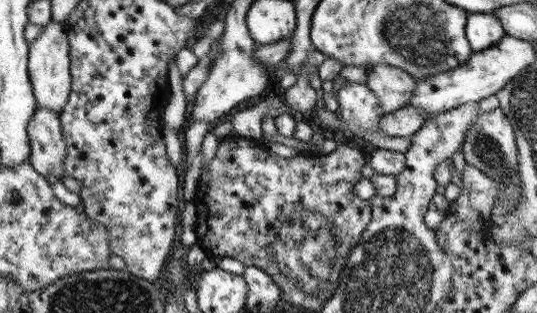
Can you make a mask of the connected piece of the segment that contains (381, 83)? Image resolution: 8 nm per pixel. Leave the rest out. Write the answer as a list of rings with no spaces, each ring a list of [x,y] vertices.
[[[375,64],[368,72],[366,86],[374,93],[382,114],[389,114],[403,108],[412,97],[415,78],[387,64]]]

